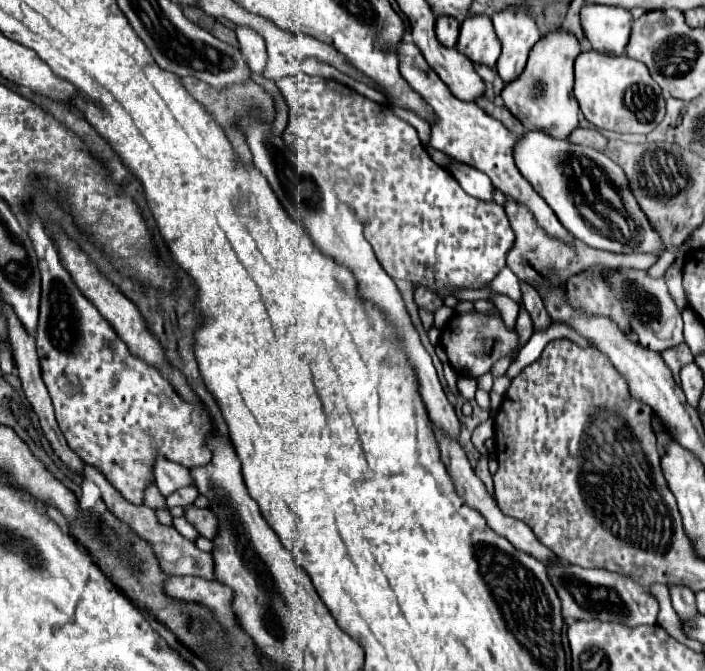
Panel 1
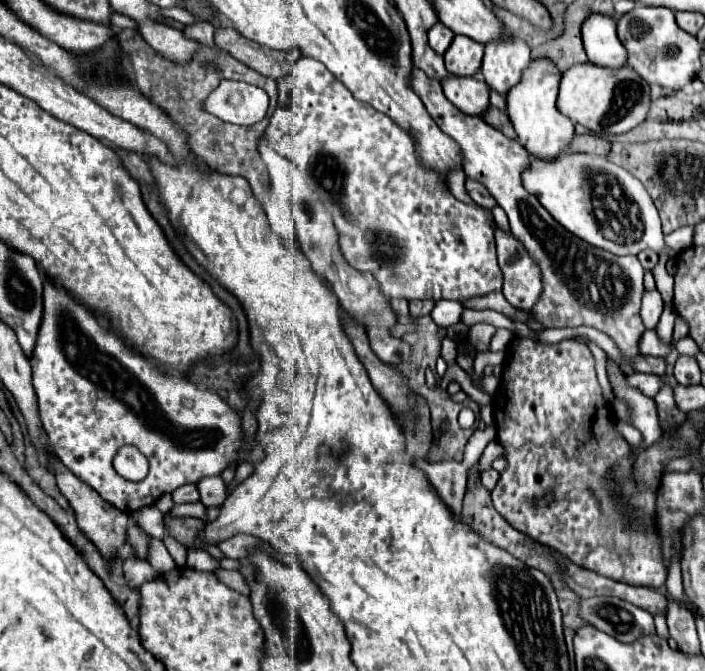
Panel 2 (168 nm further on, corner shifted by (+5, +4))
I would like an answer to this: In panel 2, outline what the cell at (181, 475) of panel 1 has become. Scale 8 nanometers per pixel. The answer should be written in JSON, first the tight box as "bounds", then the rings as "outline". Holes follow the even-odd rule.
{"bounds":[197,477,227,507],"outline":[[[207,477],[205,481],[197,483],[199,493],[201,493],[201,501],[205,507],[221,507],[227,493],[225,493],[225,485],[221,477]]]}

